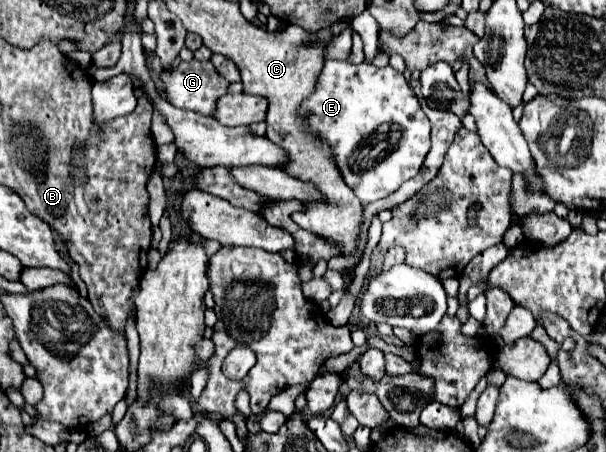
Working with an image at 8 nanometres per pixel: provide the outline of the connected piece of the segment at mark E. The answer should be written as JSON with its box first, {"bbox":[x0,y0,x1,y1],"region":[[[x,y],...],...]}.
{"bbox":[299,60,431,204],"region":[[[327,60],[319,74],[315,92],[301,102],[299,116],[303,116],[309,130],[331,148],[331,158],[343,182],[355,192],[361,204],[385,198],[387,194],[395,192],[405,180],[413,178],[419,172],[427,150],[431,148],[429,118],[421,110],[403,74],[391,66],[375,68],[367,62],[355,66],[347,60]]]}

